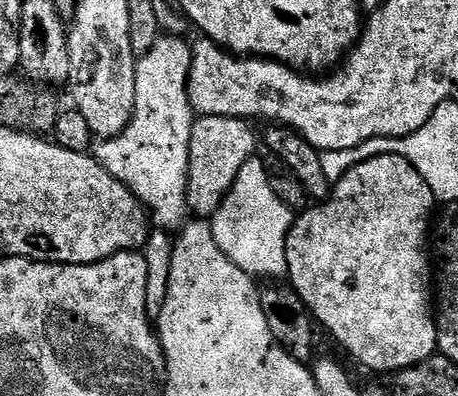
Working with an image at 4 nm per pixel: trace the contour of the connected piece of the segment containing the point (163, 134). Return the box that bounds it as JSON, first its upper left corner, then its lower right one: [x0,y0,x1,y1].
[94,35,194,230]

